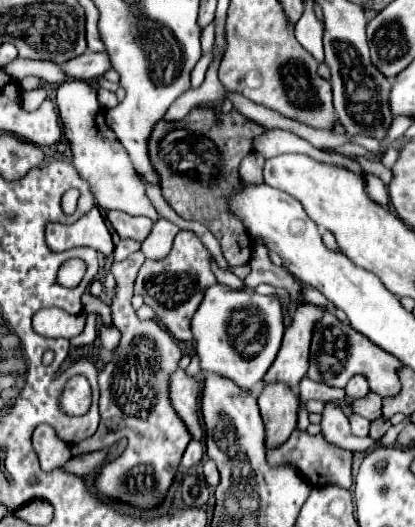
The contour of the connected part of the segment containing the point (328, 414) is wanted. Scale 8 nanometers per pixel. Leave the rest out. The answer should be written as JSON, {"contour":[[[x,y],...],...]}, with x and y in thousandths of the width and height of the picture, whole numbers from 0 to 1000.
{"contour":[[[786,765],[771,806],[776,806],[776,825],[786,829],[786,837],[795,837],[824,852],[839,852],[848,860],[877,860],[877,856],[906,848],[906,841],[889,827],[858,829],[843,822],[839,791],[810,765]]]}

